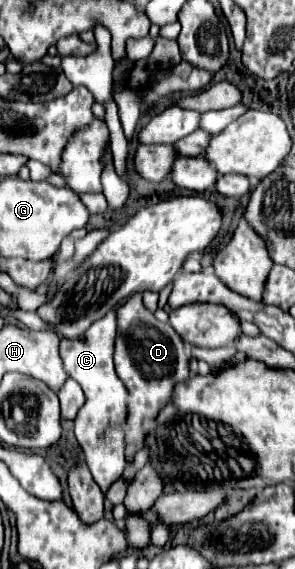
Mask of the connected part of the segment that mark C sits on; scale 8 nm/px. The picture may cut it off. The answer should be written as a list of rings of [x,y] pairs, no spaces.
[[[116,310],[108,312],[108,316],[102,316],[84,332],[84,340],[60,340],[60,358],[64,360],[64,370],[70,378],[74,378],[84,394],[86,404],[80,408],[74,428],[76,428],[76,440],[80,442],[88,470],[92,472],[96,484],[100,486],[102,494],[110,490],[110,486],[120,480],[124,472],[124,436],[122,436],[122,422],[126,418],[126,398],[128,392],[120,378],[116,376],[112,354],[114,354],[114,340],[116,340]]]

